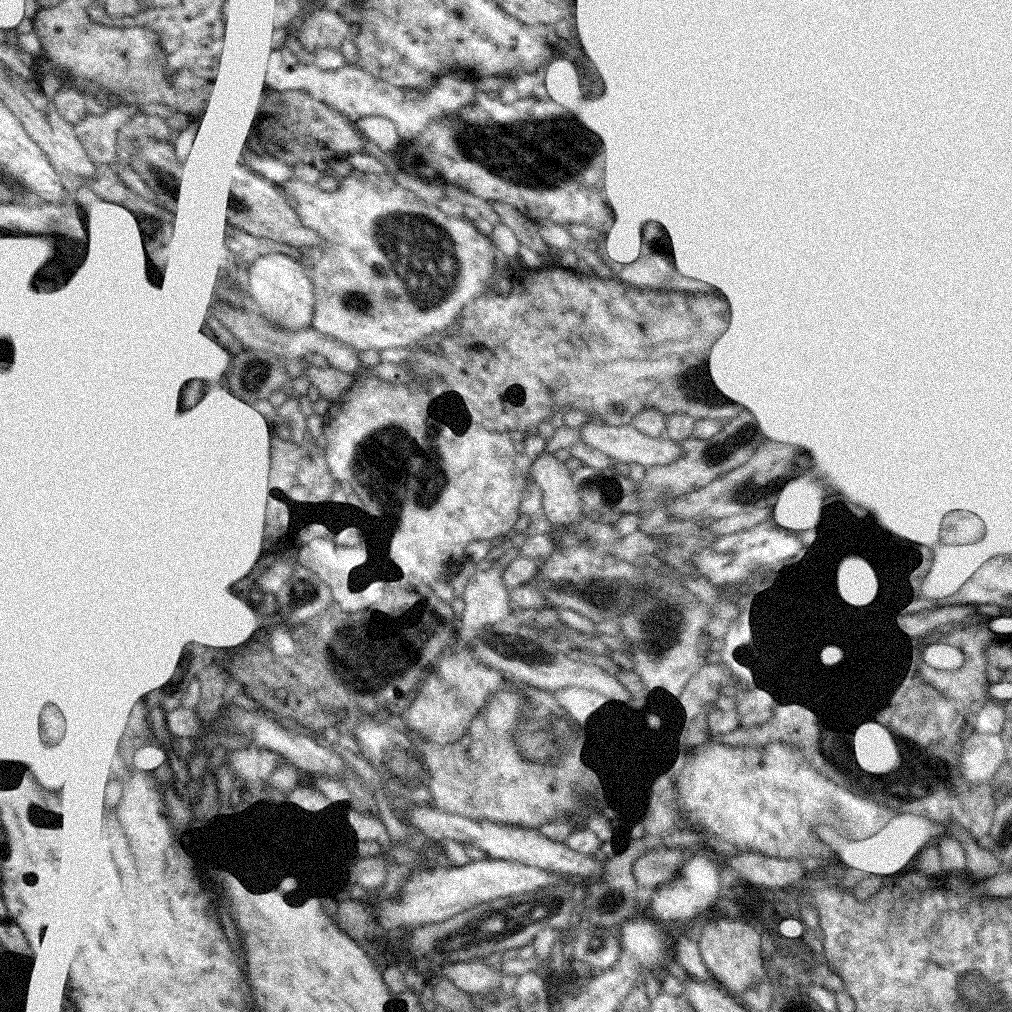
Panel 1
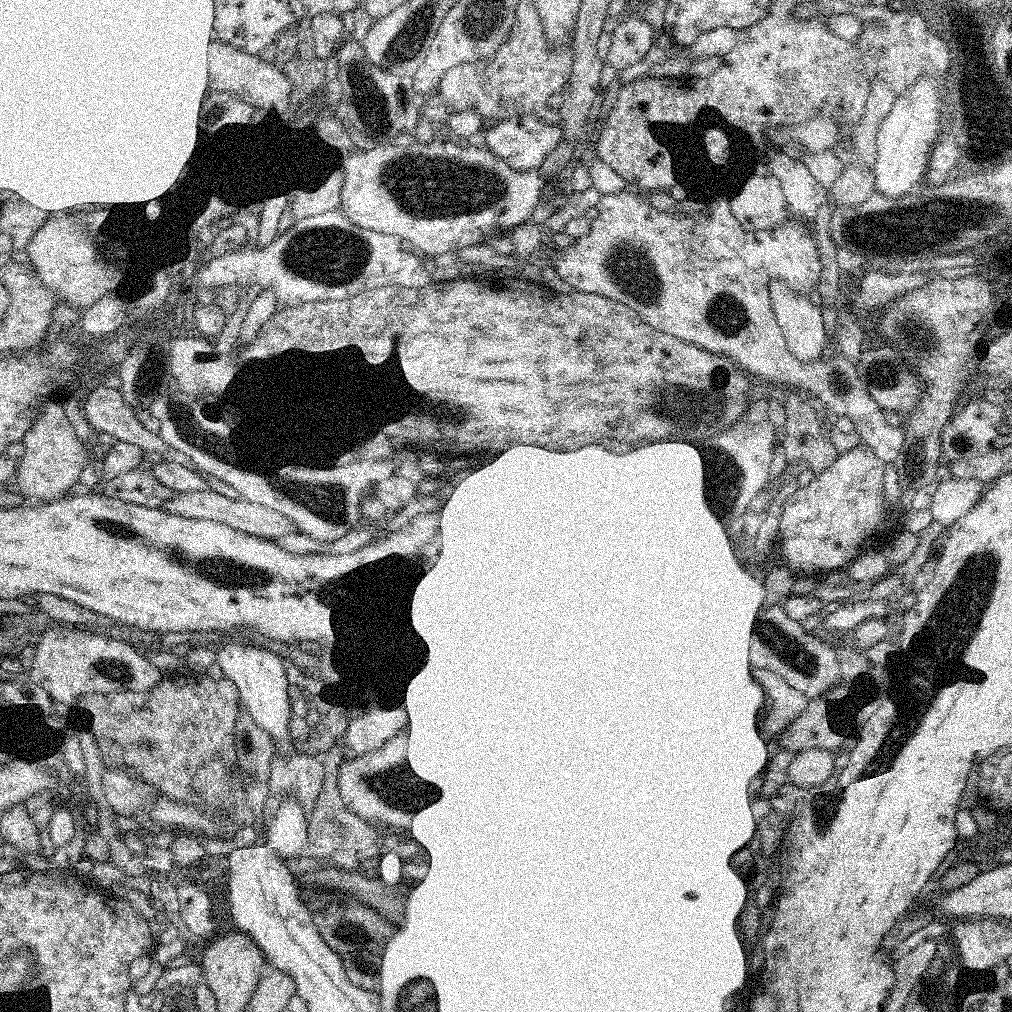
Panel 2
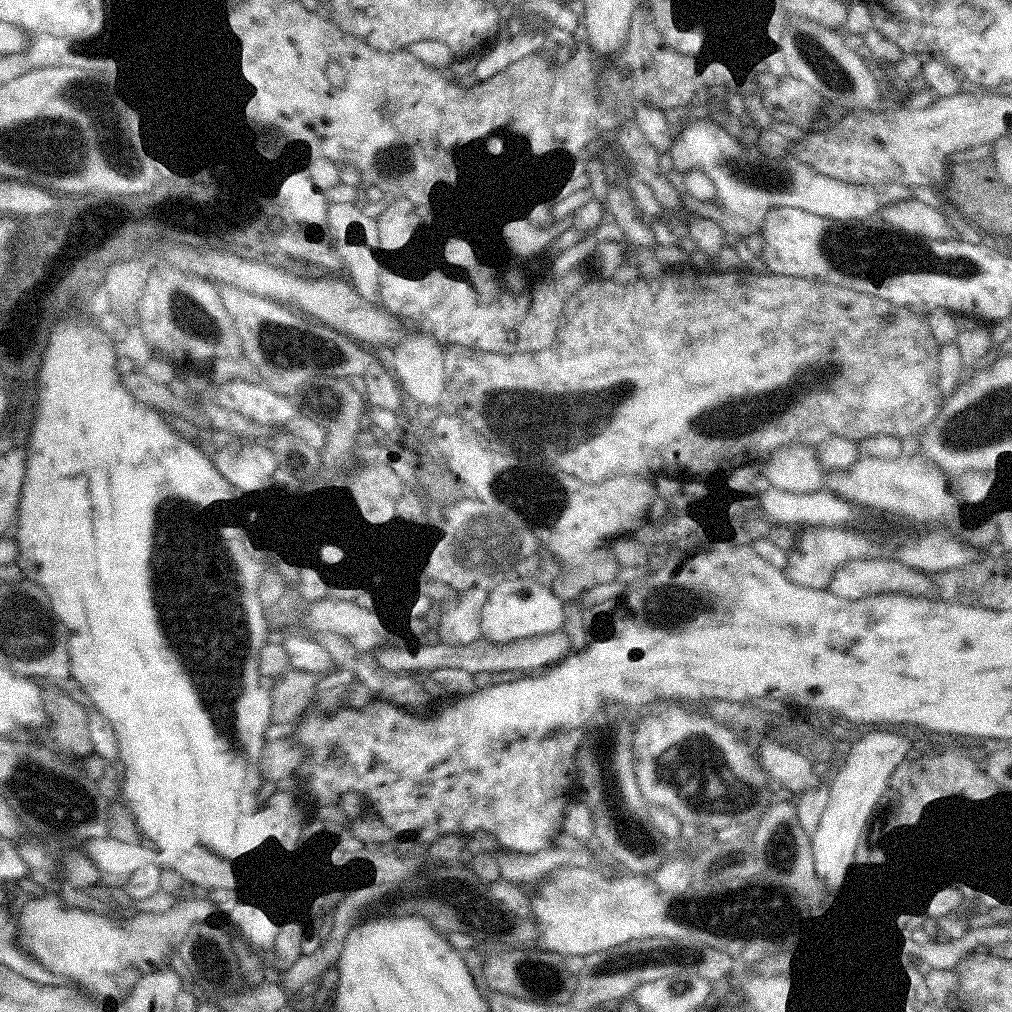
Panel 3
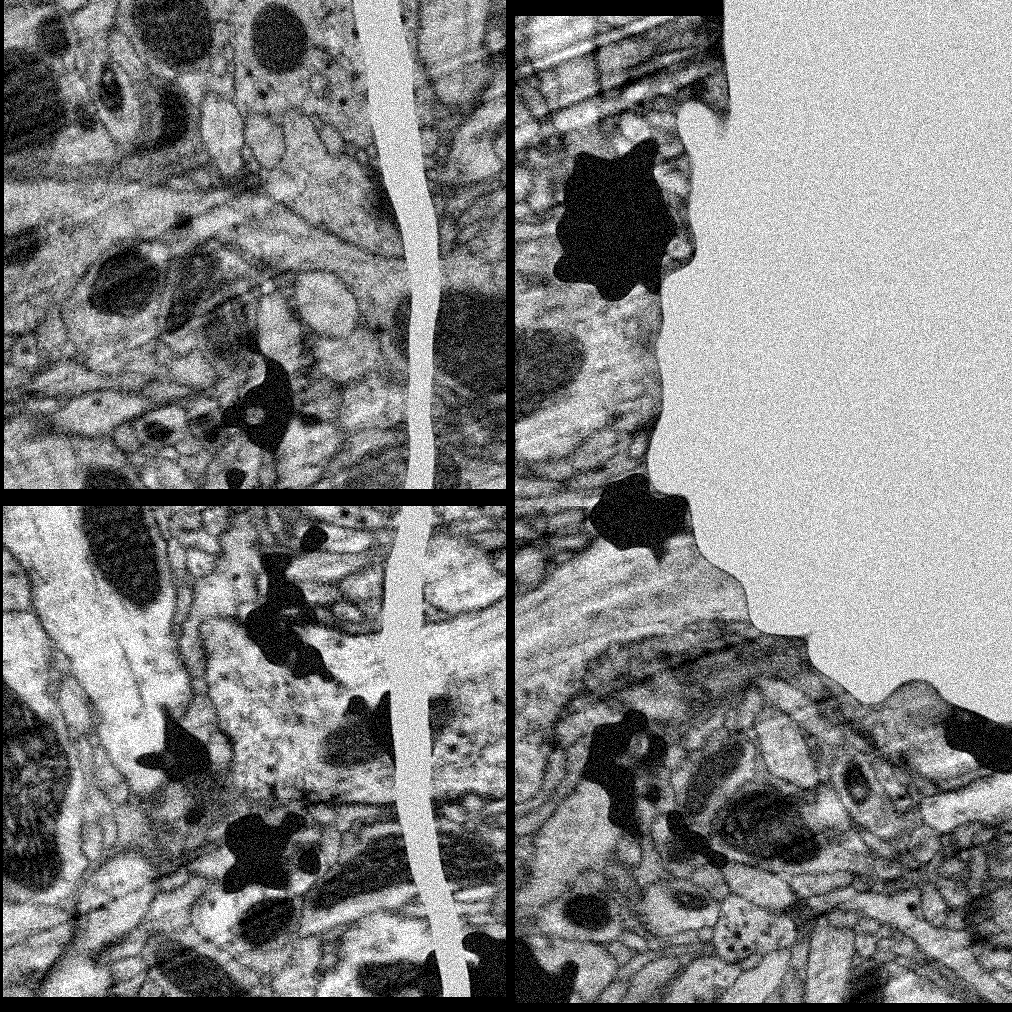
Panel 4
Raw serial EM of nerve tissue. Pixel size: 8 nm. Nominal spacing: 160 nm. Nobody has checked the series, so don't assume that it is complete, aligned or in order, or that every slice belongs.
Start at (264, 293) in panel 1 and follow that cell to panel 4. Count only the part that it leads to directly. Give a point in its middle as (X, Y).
(330, 307)

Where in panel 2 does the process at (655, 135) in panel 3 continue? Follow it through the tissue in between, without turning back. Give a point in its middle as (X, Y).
(521, 141)

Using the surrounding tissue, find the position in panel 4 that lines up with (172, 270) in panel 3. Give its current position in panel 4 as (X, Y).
(99, 224)

